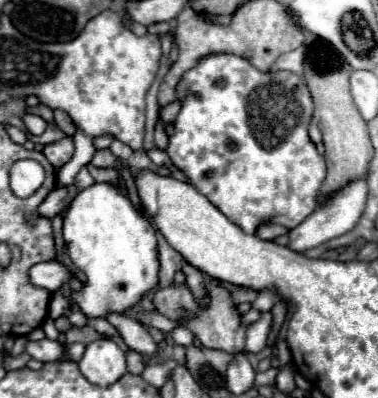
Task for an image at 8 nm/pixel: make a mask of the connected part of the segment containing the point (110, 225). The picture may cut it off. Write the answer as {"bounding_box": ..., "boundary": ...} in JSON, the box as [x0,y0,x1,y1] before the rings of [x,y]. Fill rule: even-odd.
{"bounding_box":[49,183,159,319],"boundary":[[[93,183],[79,191],[63,219],[63,239],[73,265],[87,275],[89,285],[83,285],[79,293],[71,291],[69,297],[55,291],[49,303],[51,319],[63,313],[67,315],[71,301],[75,301],[87,317],[105,317],[109,311],[123,313],[157,285],[159,259],[153,223],[131,203],[119,185]]]}

